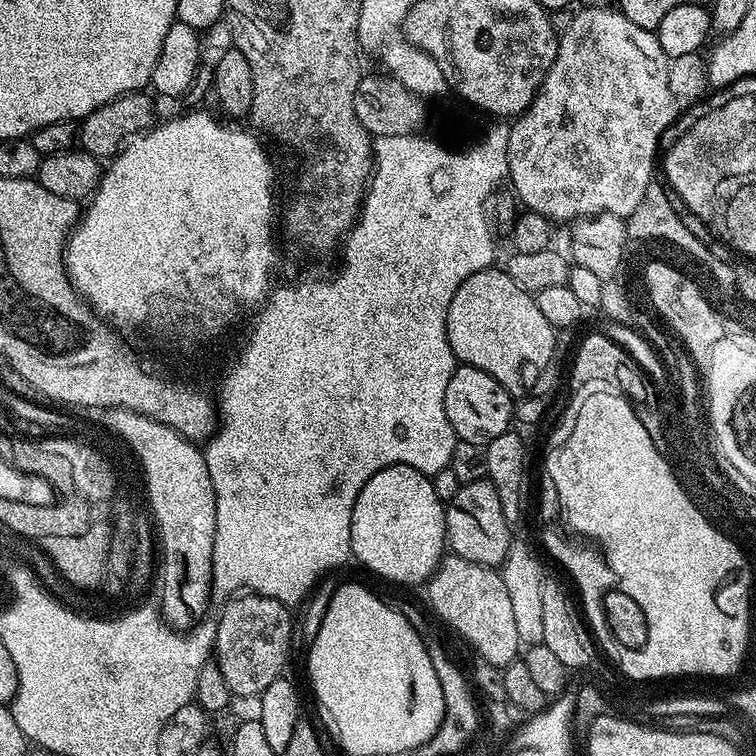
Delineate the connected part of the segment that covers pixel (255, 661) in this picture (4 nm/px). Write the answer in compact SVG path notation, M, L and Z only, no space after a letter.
M256 592L236 594L215 621L216 643L214 662L226 678L226 686L233 697L259 697L270 682L281 679L288 651L292 648L292 616L289 605Z

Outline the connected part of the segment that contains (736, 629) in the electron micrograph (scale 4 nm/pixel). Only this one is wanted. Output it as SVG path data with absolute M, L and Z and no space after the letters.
M595 396L584 404L584 412L580 412L580 424L576 424L576 432L572 432L572 440L560 448L559 454L552 456L552 477L556 480L556 488L560 488L560 496L564 497L564 508L568 508L568 520L572 520L573 533L585 536L593 545L608 548L608 561L611 568L619 573L618 588L634 598L646 616L646 627L649 637L642 649L642 666L647 672L661 672L664 678L671 676L728 676L744 660L744 651L748 648L748 623L752 620L752 572L748 569L748 560L744 552L735 544L731 535L713 531L700 520L698 510L691 498L684 492L676 480L666 458L659 453L658 447L646 434L646 426L638 418L632 405L625 400L612 400L612 396Z

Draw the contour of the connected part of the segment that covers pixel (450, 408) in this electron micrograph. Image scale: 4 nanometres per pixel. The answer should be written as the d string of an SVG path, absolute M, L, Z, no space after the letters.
M460 364L454 370L450 382L446 386L446 418L450 418L450 426L456 432L457 440L474 442L486 446L498 434L509 431L514 420L514 398L486 370L478 370L469 364Z

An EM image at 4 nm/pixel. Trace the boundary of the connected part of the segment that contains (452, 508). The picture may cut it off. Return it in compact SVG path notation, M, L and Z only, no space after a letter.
M487 478L475 480L469 484L461 484L458 494L447 505L444 514L444 531L446 533L446 544L455 555L466 558L470 562L478 562L487 568L499 569L504 563L506 554L510 550L514 533L511 532L510 522L506 514L502 514L502 502L498 502L498 490Z

